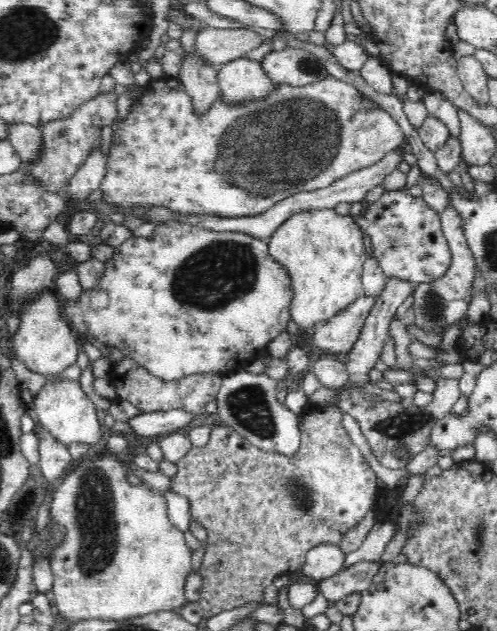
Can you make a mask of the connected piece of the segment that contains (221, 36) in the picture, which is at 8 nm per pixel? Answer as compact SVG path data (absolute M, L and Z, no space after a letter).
M207 26L196 36L198 52L205 61L217 66L245 58L262 43L264 38L246 27L219 29Z

